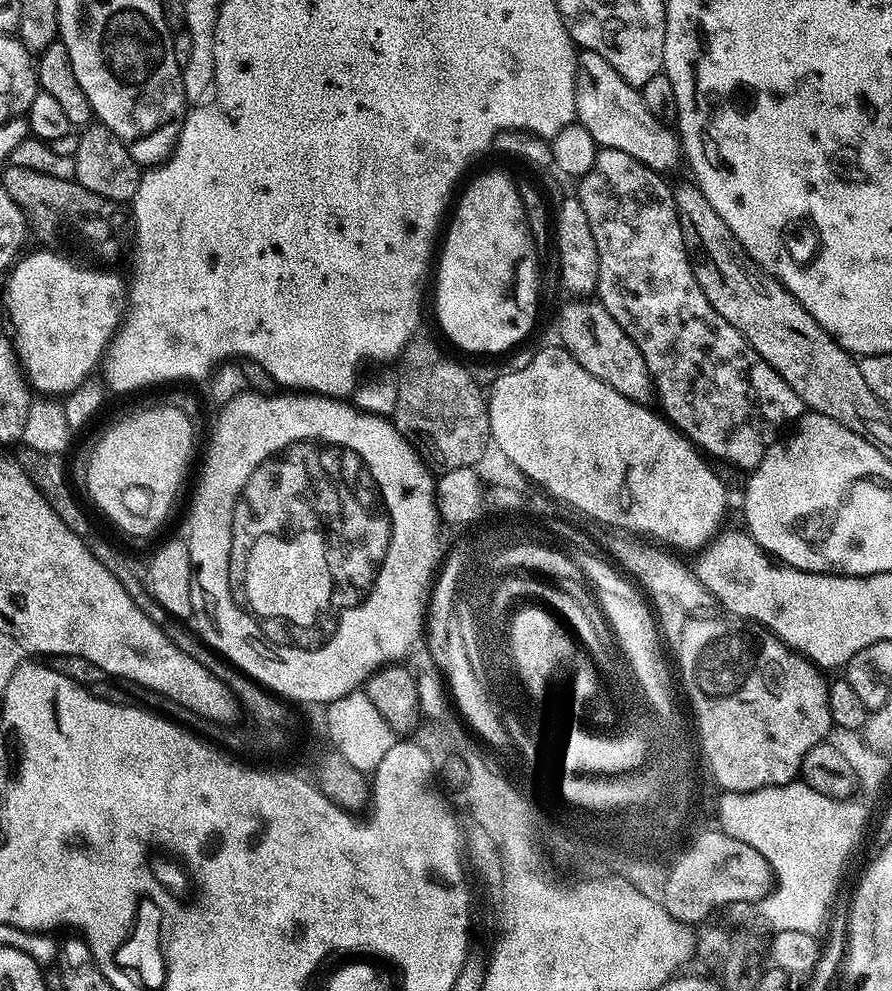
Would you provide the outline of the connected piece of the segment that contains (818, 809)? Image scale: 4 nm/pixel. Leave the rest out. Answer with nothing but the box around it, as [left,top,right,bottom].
[714,782,868,930]

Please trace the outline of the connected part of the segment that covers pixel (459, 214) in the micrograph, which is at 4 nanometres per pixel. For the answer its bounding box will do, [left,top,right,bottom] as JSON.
[434,172,538,352]

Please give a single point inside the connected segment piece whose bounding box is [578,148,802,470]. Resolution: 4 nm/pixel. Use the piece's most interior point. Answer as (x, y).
(714, 387)

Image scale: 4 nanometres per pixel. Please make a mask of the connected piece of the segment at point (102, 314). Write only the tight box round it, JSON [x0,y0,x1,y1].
[4,252,130,397]

